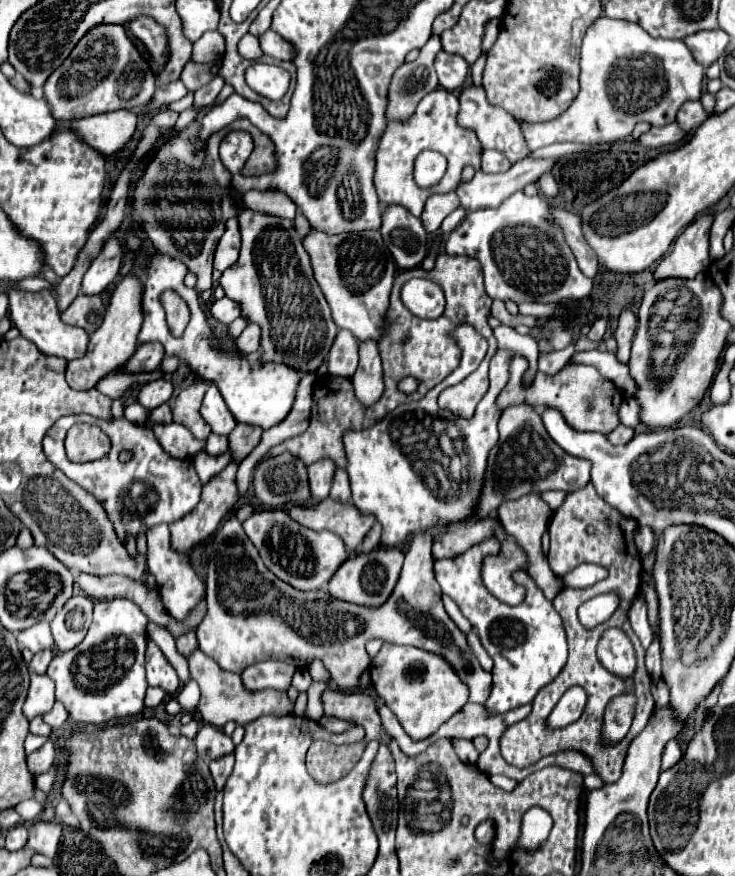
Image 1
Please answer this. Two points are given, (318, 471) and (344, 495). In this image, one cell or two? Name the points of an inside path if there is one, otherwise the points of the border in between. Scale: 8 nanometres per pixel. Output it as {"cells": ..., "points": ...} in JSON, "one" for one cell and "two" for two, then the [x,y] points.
{"cells":"two","points":[[329,497],[329,493],[331,492],[331,485],[335,476],[335,471],[337,469]]}

